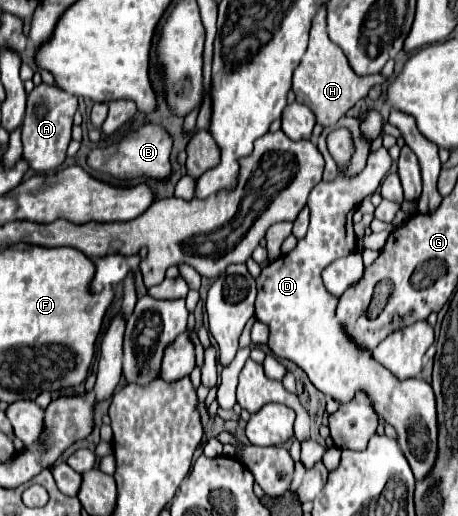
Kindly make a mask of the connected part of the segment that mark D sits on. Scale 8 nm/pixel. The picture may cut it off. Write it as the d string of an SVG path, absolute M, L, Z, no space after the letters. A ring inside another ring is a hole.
M379 148L375 154L369 154L367 166L361 174L353 178L339 176L337 180L317 184L311 190L307 202L307 206L311 208L309 230L289 254L277 258L267 268L263 268L261 276L257 278L259 294L255 300L255 316L269 326L269 348L273 350L273 354L279 358L287 358L303 368L317 390L335 398L337 402L349 402L357 390L363 389L371 398L377 414L385 422L395 426L399 446L409 460L415 478L423 480L427 474L431 474L431 468L435 468L433 464L439 454L437 412L431 386L417 378L397 380L389 370L385 370L371 358L370 351L353 346L337 324L337 298L329 294L321 282L323 268L327 268L333 260L355 252L357 240L351 224L353 212L365 196L373 194L379 188L381 180L389 172L389 166L389 152L385 148ZM419 420L427 428L411 428Z

